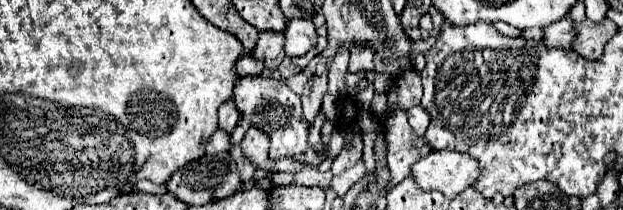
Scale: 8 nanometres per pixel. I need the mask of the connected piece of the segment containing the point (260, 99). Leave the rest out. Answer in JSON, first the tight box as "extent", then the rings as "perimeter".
{"extent":[234,76,326,166],"perimeter":[[[244,76],[238,80],[234,88],[234,104],[238,106],[238,112],[242,118],[248,118],[252,126],[258,126],[258,130],[266,132],[270,138],[270,158],[294,158],[306,164],[320,166],[326,160],[326,152],[314,152],[308,144],[308,122],[302,114],[300,96],[294,94],[284,82],[272,78],[272,76]]]}

